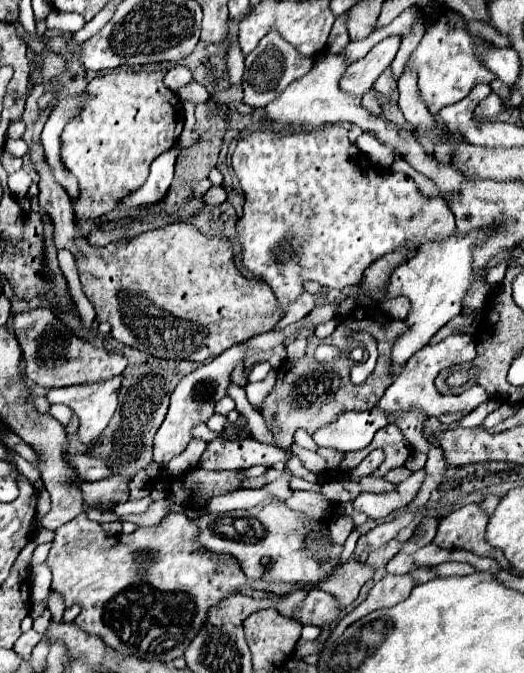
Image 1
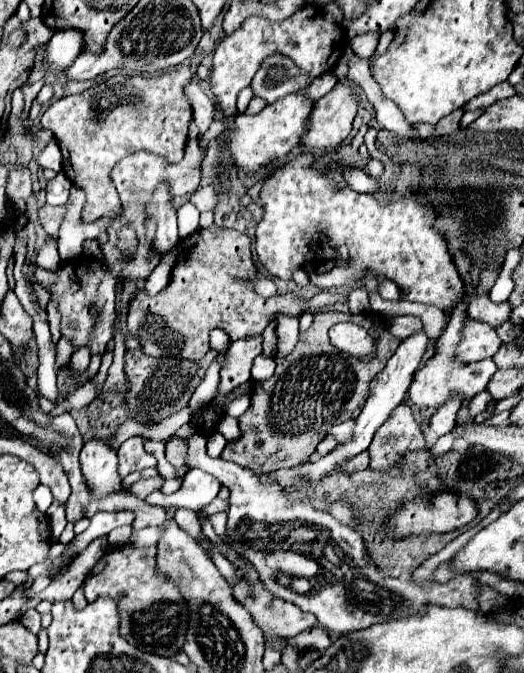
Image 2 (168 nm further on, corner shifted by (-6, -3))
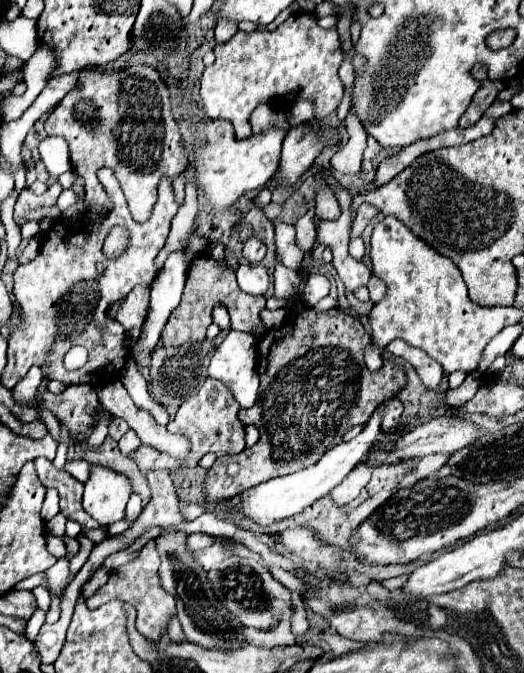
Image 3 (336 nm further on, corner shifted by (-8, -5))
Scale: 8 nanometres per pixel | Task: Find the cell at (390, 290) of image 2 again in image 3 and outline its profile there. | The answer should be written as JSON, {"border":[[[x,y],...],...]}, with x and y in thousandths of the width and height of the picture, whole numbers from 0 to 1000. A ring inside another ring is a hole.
{"border":[[[708,412],[700,429],[704,429],[704,441],[712,450],[723,450],[723,444],[735,441],[735,421],[727,421],[719,412]]]}

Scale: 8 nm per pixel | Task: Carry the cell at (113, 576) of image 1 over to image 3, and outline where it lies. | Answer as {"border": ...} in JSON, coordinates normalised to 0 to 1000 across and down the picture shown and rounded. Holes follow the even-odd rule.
{"border":[[[296,804],[281,807],[269,816],[269,828],[231,840],[227,845],[219,845],[208,857],[208,863],[166,890],[166,902],[170,905],[185,905],[193,902],[193,896],[204,896],[212,890],[231,890],[250,896],[261,905],[261,938],[292,952],[307,952],[307,947],[315,947],[315,935],[323,929],[326,914],[334,914],[334,890],[319,881],[307,878],[307,863],[303,863],[303,822],[296,816]]]}

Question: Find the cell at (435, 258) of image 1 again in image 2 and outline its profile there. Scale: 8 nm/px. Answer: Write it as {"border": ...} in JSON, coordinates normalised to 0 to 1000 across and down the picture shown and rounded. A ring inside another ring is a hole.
{"border":[[[807,489],[792,492],[788,498],[781,498],[777,504],[765,507],[765,513],[758,516],[754,527],[739,536],[735,548],[708,566],[708,587],[704,587],[697,605],[689,608],[689,614],[685,614],[685,620],[681,620],[681,632],[677,632],[677,640],[674,640],[674,652],[670,652],[666,658],[658,658],[658,661],[639,664],[639,667],[635,667],[632,673],[624,673],[620,679],[613,679],[613,682],[605,682],[605,685],[597,685],[597,688],[582,688],[582,691],[574,694],[574,706],[578,706],[582,712],[590,712],[590,715],[609,715],[609,712],[616,712],[624,703],[643,700],[643,694],[647,694],[651,688],[658,688],[666,679],[677,679],[681,673],[689,673],[689,670],[700,667],[700,661],[708,658],[708,649],[716,646],[716,640],[739,626],[739,620],[754,611],[754,605],[769,599],[773,584],[777,584],[777,575],[784,572],[784,560],[792,557],[792,548],[800,548],[800,539],[803,539],[807,527],[811,527],[815,516],[819,516],[819,504],[815,504],[815,495],[811,495]]]}

